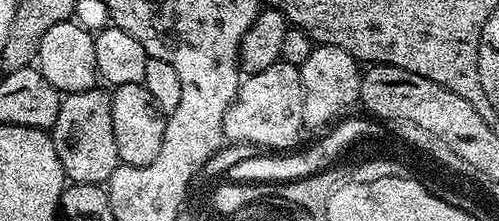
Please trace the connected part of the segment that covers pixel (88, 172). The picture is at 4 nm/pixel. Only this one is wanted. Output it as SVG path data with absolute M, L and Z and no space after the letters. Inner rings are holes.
M103 89L65 94L60 99L58 120L50 133L54 152L58 152L58 160L62 160L64 177L69 183L81 182L91 186L107 183L109 176L122 164L118 144L114 141L114 124L110 120L112 95Z

